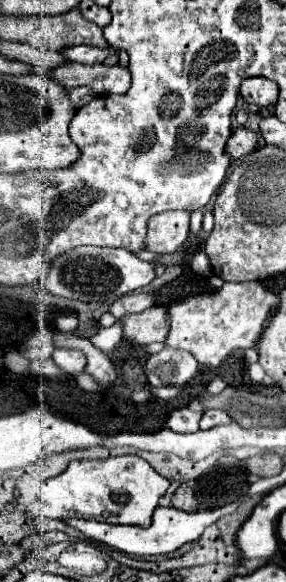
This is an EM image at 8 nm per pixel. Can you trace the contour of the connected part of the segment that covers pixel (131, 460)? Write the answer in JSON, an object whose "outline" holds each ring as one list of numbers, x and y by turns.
{"outline":[[134,454,108,460,72,460,62,474,40,484,40,492,36,502,28,506,28,514,58,520,84,518,148,528,152,524,152,512,166,490,168,480,158,474,144,458]]}

